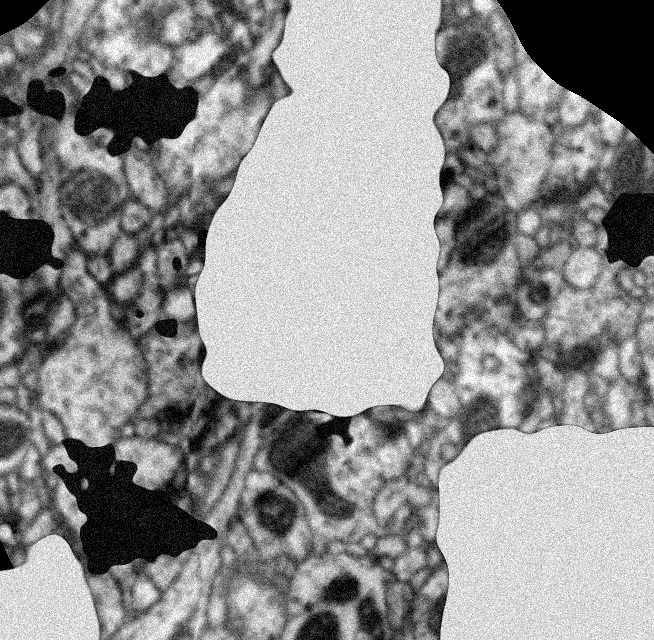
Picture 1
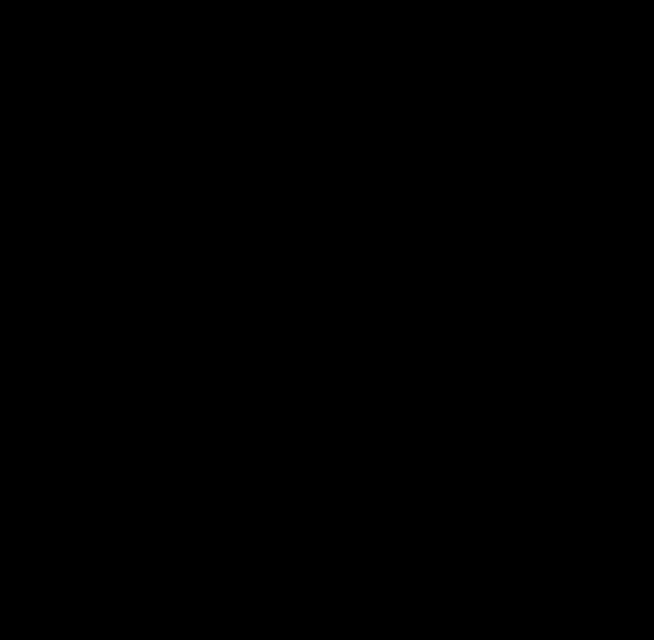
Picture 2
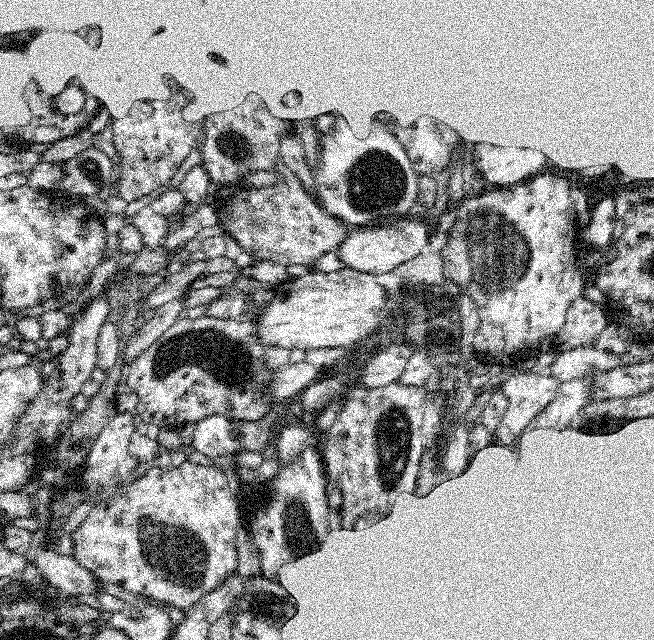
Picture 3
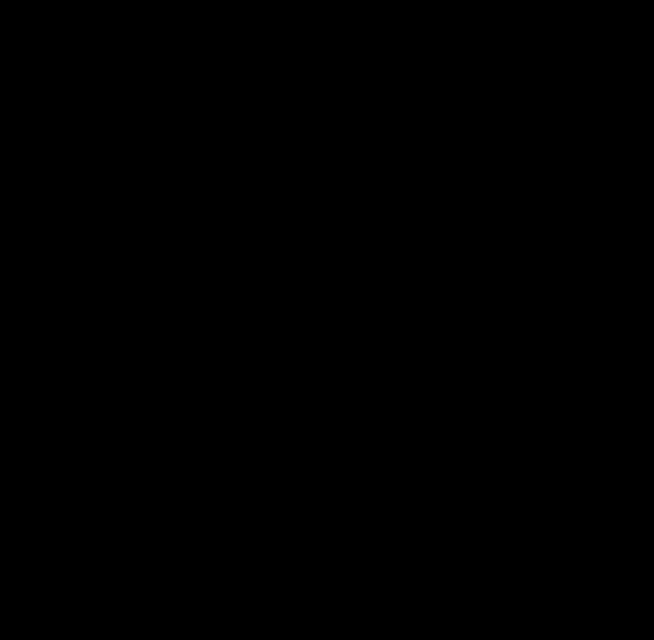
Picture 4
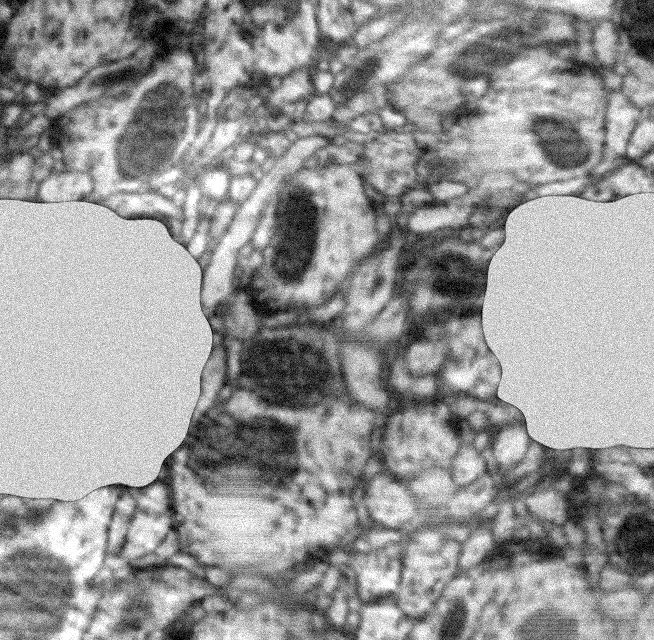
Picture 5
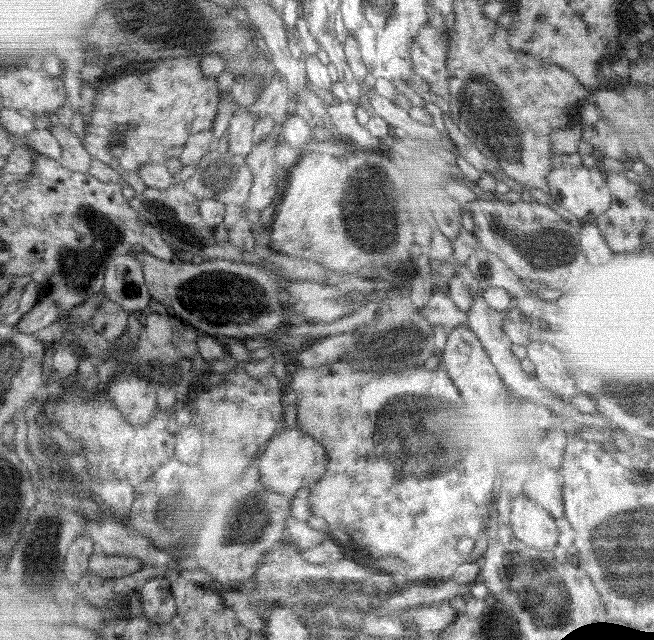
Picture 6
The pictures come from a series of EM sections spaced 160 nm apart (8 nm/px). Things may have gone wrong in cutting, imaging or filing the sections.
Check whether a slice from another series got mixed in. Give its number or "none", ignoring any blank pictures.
none

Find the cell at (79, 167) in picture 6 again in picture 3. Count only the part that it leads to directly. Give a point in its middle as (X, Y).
(61, 569)

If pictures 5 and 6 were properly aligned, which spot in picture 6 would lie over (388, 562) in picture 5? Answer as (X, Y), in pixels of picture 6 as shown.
(261, 550)

